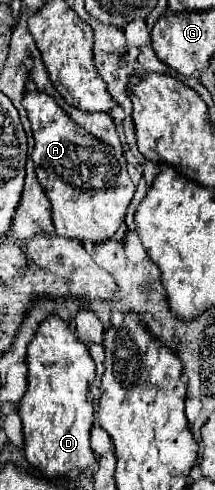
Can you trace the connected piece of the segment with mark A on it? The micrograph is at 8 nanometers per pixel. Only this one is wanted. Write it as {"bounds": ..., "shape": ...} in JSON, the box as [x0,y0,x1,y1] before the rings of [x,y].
{"bounds":[23,93,135,243],"shape":[[[27,93],[23,101],[31,127],[33,127],[33,137],[35,137],[35,149],[33,149],[33,161],[35,161],[35,173],[37,179],[47,193],[51,201],[51,211],[53,211],[53,223],[57,229],[57,235],[73,239],[73,241],[93,241],[93,243],[105,243],[109,241],[117,229],[121,227],[127,209],[131,205],[135,185],[129,177],[127,161],[121,153],[111,149],[111,145],[105,145],[91,133],[85,133],[79,125],[73,125],[67,117],[67,113],[49,97],[47,93]]]}

